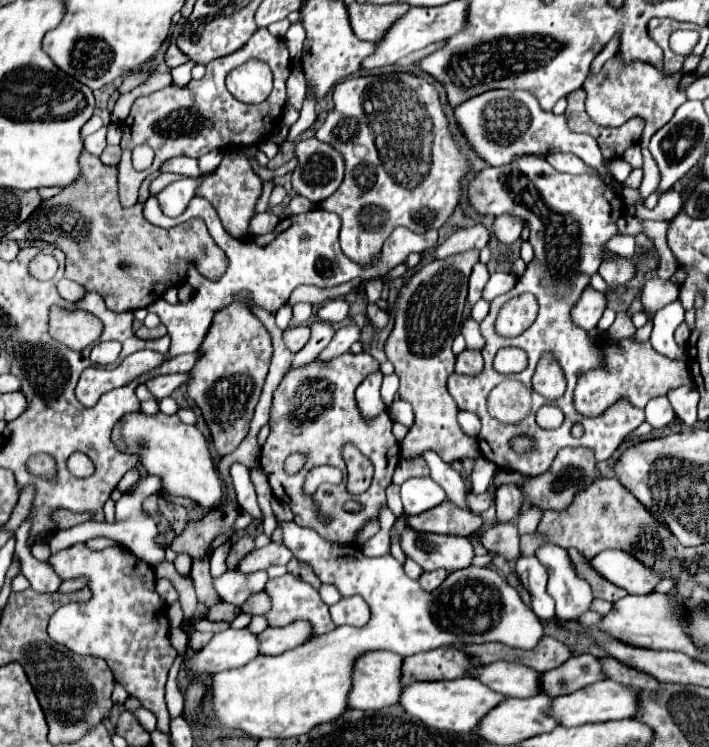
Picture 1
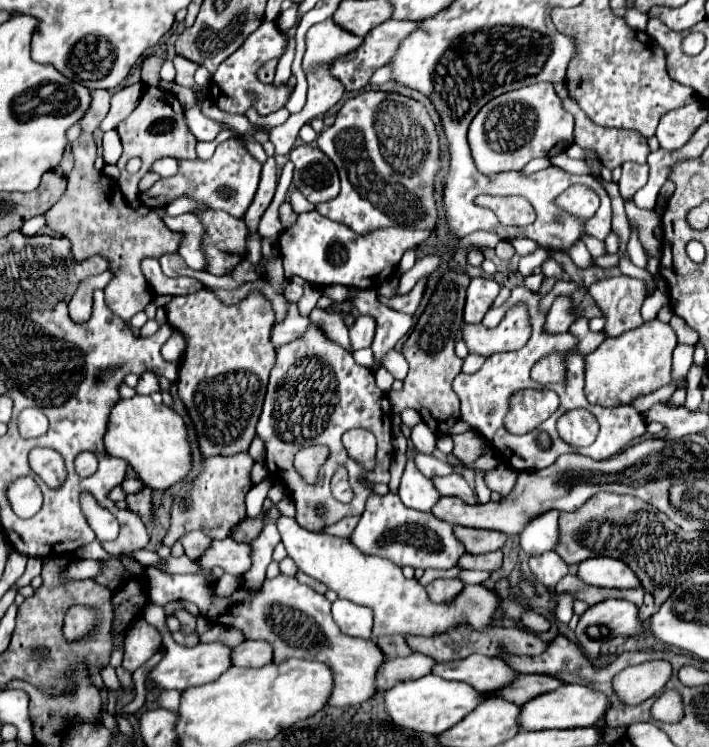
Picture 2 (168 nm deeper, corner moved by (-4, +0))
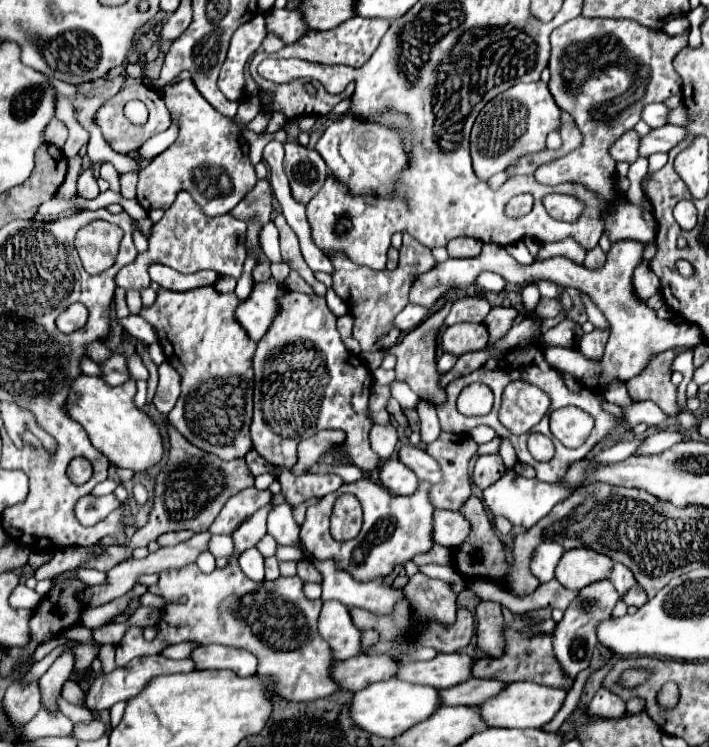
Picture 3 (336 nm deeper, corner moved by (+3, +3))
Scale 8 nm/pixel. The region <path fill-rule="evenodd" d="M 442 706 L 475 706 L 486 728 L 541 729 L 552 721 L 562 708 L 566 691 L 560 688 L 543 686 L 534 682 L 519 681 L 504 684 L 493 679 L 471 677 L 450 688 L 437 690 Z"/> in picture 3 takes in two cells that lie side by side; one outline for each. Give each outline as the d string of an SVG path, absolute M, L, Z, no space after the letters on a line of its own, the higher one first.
M471 677L450 688L437 690L442 706L475 706L493 698L504 688L503 682Z
M528 681L512 682L505 684L495 697L478 704L477 710L480 711L486 728L541 729L561 710L566 695L566 691L556 687Z

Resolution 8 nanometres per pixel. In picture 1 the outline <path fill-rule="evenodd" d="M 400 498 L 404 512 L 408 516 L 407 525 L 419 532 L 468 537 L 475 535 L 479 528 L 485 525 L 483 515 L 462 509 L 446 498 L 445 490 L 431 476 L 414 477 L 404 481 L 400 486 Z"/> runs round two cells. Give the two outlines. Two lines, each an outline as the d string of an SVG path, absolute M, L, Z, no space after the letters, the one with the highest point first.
M431 476L414 477L401 484L400 498L405 514L412 516L441 505L446 493Z
M449 498L441 505L433 507L419 515L408 516L407 525L419 532L431 532L448 535L475 535L480 527L485 525L483 515L462 509L451 502Z

